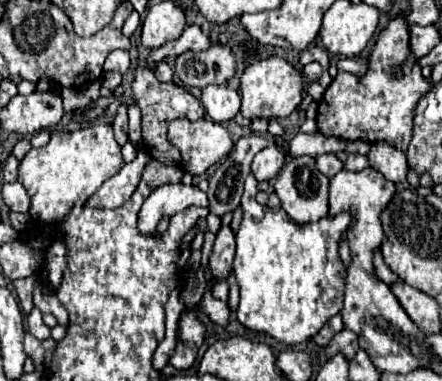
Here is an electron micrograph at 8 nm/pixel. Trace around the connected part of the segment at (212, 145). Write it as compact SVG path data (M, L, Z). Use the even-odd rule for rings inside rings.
M186 118L172 122L170 142L182 152L188 174L204 174L212 164L226 158L234 146L228 130L206 118L198 122L186 122Z

